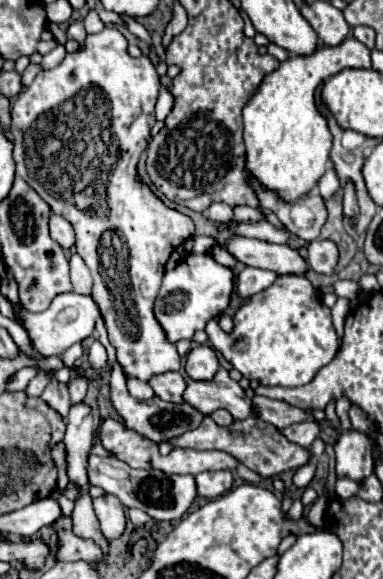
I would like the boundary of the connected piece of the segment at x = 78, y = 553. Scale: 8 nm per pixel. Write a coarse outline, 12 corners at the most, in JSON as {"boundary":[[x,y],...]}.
{"boundary":[[61,516],[59,560],[101,560],[93,540],[81,540],[71,532],[71,518]]}

